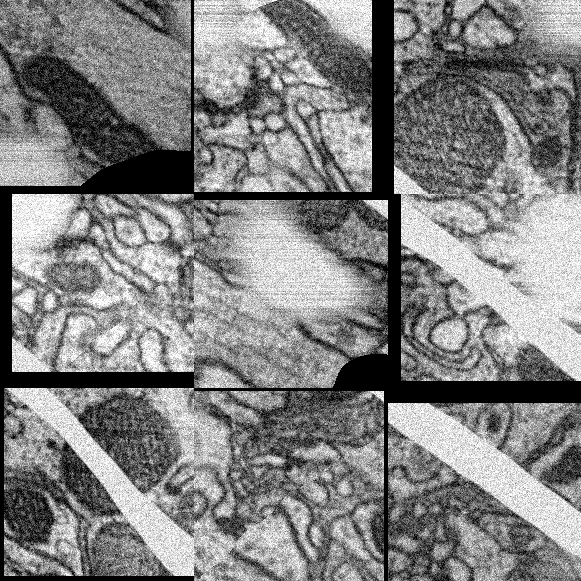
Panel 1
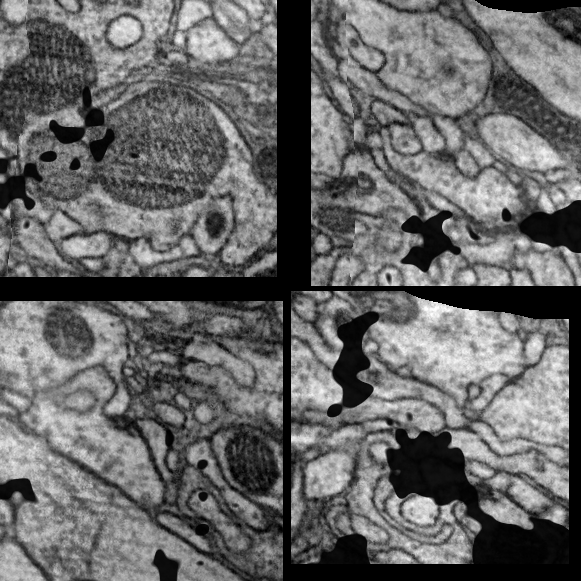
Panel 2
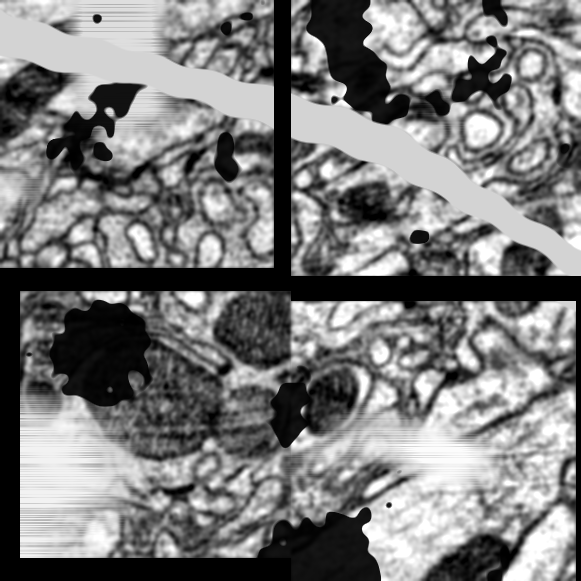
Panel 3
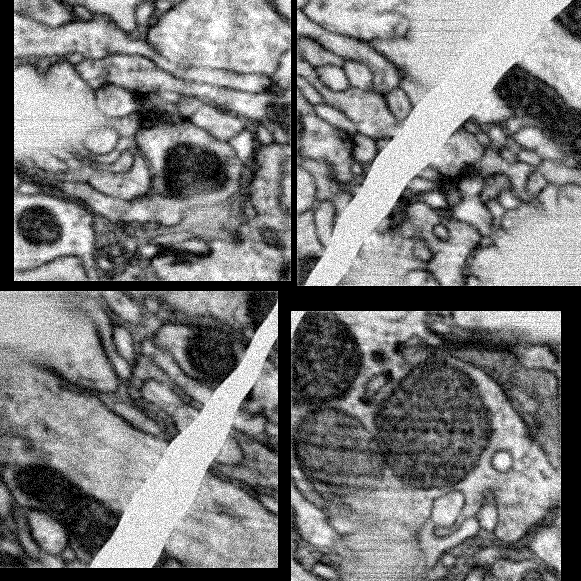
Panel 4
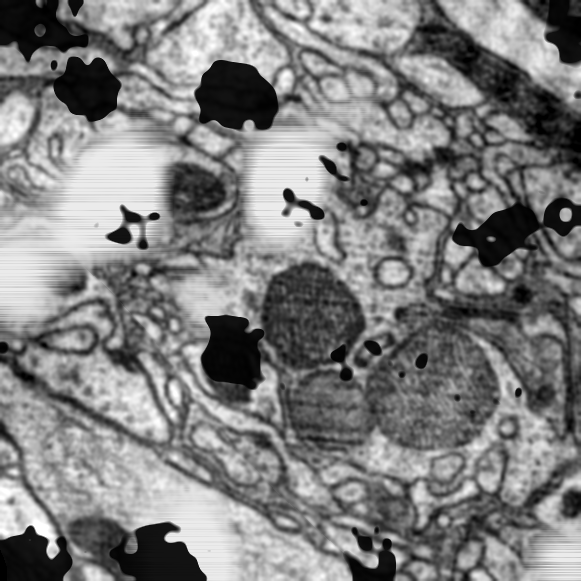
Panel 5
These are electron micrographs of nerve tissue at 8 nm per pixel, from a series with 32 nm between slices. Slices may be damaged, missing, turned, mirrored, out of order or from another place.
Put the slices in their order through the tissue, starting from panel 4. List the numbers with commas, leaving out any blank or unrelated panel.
4, 5, 1, 2, 3

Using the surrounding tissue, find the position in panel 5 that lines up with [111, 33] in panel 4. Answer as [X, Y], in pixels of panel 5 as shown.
[108, 54]

